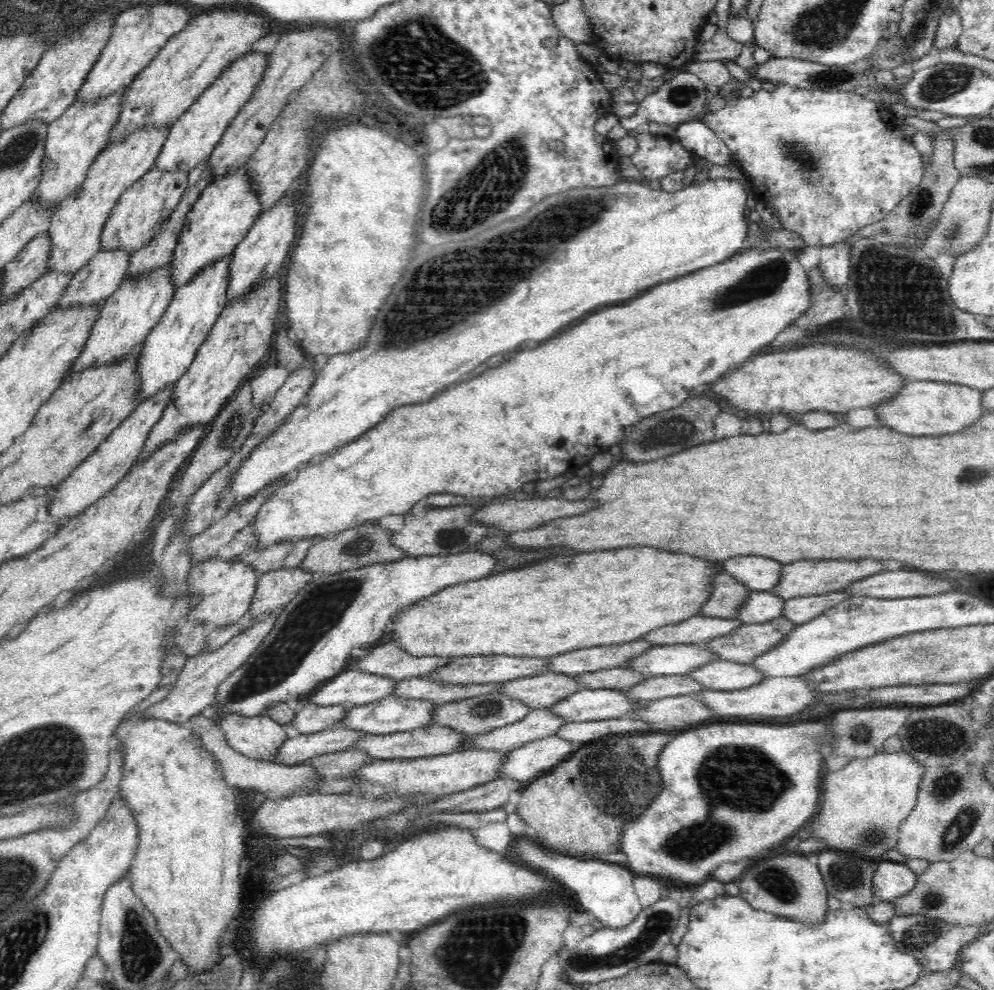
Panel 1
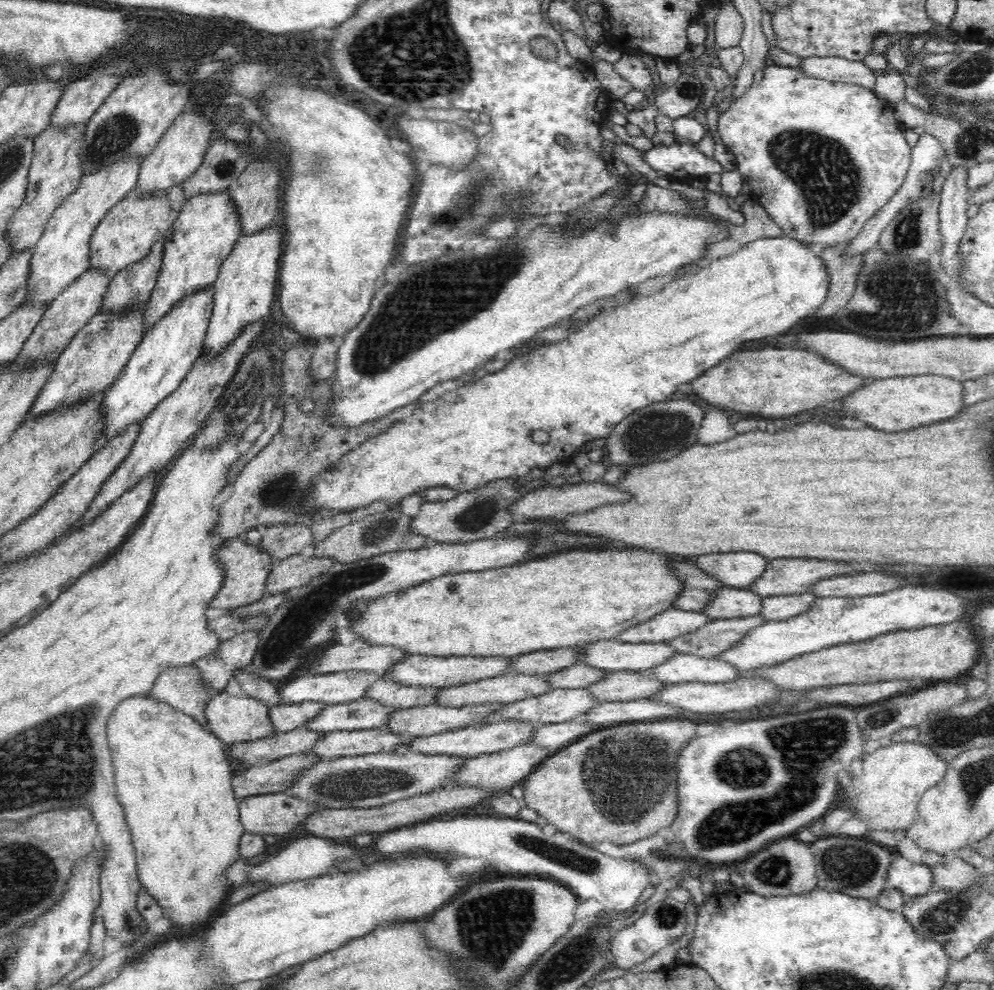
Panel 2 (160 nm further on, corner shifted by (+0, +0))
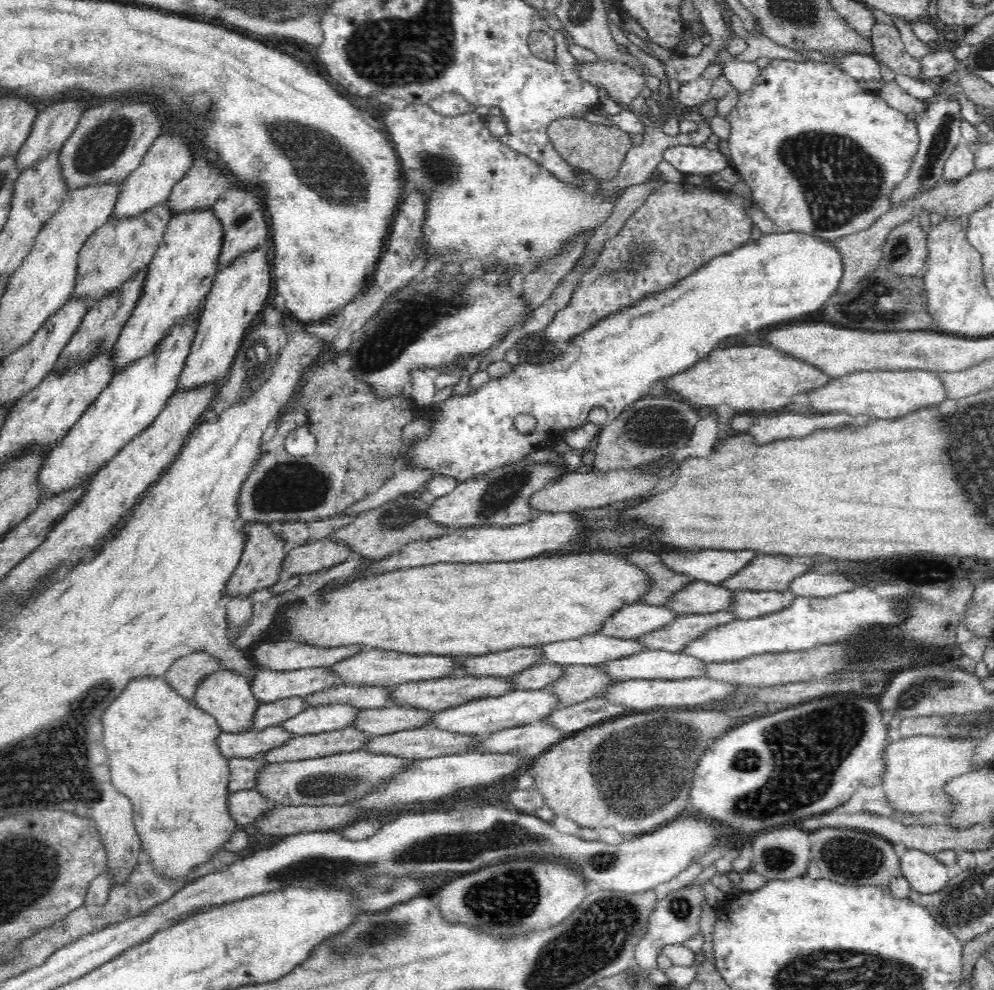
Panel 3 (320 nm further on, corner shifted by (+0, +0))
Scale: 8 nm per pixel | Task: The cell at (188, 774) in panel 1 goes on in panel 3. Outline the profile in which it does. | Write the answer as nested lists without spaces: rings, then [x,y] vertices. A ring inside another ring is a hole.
[[[164,675],[152,679],[134,679],[128,684],[125,690],[126,692],[122,692],[122,694],[117,696],[114,704],[109,704],[110,708],[106,710],[106,716],[102,716],[104,744],[106,744],[109,759],[111,783],[119,794],[126,795],[126,798],[130,799],[133,808],[134,830],[138,833],[141,851],[145,859],[152,861],[154,869],[163,878],[172,878],[173,880],[176,880],[176,878],[186,878],[192,872],[192,869],[195,869],[195,866],[206,862],[212,854],[216,854],[218,848],[227,840],[230,840],[232,832],[239,828],[237,821],[233,819],[228,807],[229,794],[231,793],[229,790],[229,759],[217,747],[218,736],[220,736],[222,730],[214,718],[211,718],[210,714],[199,710],[198,705],[192,702],[192,700],[184,699],[184,696],[176,693],[174,687],[169,686]]]

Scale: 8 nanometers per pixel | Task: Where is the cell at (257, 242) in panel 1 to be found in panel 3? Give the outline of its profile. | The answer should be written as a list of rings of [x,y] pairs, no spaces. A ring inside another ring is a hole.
[[[258,245],[254,249],[240,253],[230,265],[224,265],[217,272],[212,288],[206,296],[197,334],[193,338],[193,346],[190,347],[189,356],[185,360],[185,368],[181,372],[176,393],[180,392],[180,389],[199,387],[208,381],[226,378],[241,347],[242,339],[245,338],[246,328],[252,324],[256,314],[264,310],[264,306],[268,306],[266,300],[272,288],[270,263],[268,252]]]

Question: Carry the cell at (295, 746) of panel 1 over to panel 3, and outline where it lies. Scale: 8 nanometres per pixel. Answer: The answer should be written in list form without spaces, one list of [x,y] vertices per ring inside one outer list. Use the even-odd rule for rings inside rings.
[[[280,725],[262,730],[250,730],[230,734],[222,731],[218,736],[217,747],[226,758],[252,758],[284,744],[294,734]]]

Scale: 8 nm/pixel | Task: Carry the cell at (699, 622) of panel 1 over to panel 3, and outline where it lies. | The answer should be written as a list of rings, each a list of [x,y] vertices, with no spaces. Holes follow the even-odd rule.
[[[640,602],[618,610],[600,630],[600,634],[619,639],[635,639],[641,634],[658,630],[670,624],[676,614],[665,606]]]

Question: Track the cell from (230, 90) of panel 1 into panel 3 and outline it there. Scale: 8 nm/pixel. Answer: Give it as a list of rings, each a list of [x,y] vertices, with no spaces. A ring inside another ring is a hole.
[[[162,134],[153,142],[153,146],[149,148],[142,164],[124,178],[124,186],[121,188],[117,207],[114,208],[111,216],[136,217],[139,213],[146,212],[155,205],[168,203],[173,186],[184,178],[186,170],[192,168],[194,161],[190,148],[186,144],[182,144],[180,138]]]

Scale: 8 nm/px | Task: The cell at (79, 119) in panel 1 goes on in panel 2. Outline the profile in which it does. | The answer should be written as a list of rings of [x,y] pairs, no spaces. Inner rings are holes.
[[[85,122],[68,125],[50,125],[38,136],[33,137],[33,159],[29,170],[28,186],[24,203],[13,218],[8,221],[8,237],[14,245],[16,255],[24,249],[34,247],[44,232],[52,213],[64,202],[64,199],[77,190],[84,176],[80,166],[81,144],[84,140]]]

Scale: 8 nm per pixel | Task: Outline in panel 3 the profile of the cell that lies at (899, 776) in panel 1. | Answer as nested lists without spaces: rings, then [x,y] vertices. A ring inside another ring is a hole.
[[[914,735],[901,738],[898,741],[890,741],[883,749],[881,760],[883,760],[884,792],[892,806],[900,812],[908,814],[938,814],[945,816],[951,809],[951,804],[945,796],[942,788],[962,772],[966,772],[966,762],[970,761],[971,754],[974,752],[974,744],[978,744],[978,738],[974,737],[950,737],[948,735]]]

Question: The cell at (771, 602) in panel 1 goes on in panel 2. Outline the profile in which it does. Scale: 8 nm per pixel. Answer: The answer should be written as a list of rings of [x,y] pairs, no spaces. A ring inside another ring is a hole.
[[[722,588],[702,612],[712,619],[742,619],[762,612],[762,596],[750,588]]]

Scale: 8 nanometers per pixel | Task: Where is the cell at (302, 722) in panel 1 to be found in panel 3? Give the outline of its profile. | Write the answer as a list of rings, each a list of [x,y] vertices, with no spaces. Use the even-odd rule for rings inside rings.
[[[302,697],[283,698],[269,703],[261,702],[253,718],[252,730],[257,731],[270,728],[270,726],[278,726],[306,708],[308,706]]]

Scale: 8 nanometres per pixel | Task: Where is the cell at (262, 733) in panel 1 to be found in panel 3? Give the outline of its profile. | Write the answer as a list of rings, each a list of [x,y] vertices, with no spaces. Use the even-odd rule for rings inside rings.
[[[226,669],[208,674],[204,680],[201,680],[194,691],[192,702],[198,705],[199,710],[210,714],[222,731],[230,734],[252,730],[254,715],[261,704],[261,701],[253,695],[251,683],[247,678],[235,675],[234,672],[228,672]]]

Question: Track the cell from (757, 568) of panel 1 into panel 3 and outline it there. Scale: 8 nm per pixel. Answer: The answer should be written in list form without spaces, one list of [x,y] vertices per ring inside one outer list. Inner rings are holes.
[[[702,549],[702,552],[657,554],[674,572],[681,572],[697,581],[718,585],[741,572],[759,553],[751,550],[727,551]]]

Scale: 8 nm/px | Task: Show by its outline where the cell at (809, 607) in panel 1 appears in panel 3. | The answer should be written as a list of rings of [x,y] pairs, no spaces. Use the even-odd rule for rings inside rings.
[[[736,591],[736,600],[729,608],[738,619],[757,619],[758,616],[776,614],[792,606],[798,598],[788,591]]]

